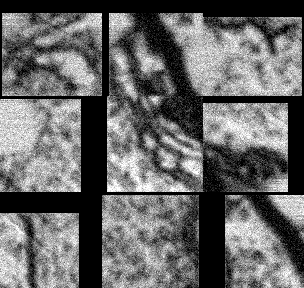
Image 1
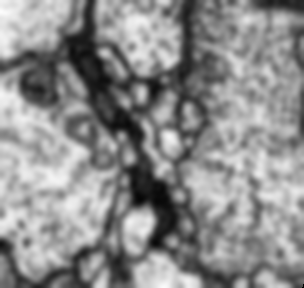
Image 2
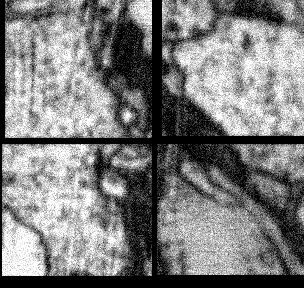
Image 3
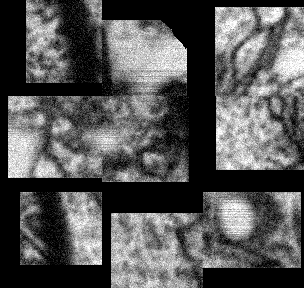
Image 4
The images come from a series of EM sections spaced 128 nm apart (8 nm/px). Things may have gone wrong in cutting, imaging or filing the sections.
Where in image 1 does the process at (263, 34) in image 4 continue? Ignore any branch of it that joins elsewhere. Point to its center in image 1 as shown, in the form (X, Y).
(165, 160)

